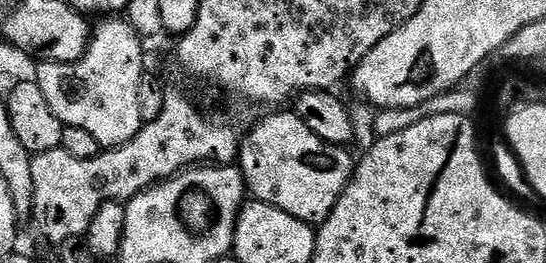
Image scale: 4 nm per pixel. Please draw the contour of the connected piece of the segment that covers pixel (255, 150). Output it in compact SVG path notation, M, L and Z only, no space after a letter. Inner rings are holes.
M267 112L267 115L252 128L242 139L239 147L237 165L243 173L243 183L247 186L247 194L256 202L264 202L273 208L281 208L281 212L289 212L289 216L297 216L297 220L307 222L316 228L322 226L324 220L333 212L337 200L341 200L341 192L355 175L356 159L351 159L351 150L340 148L321 140L294 112Z

